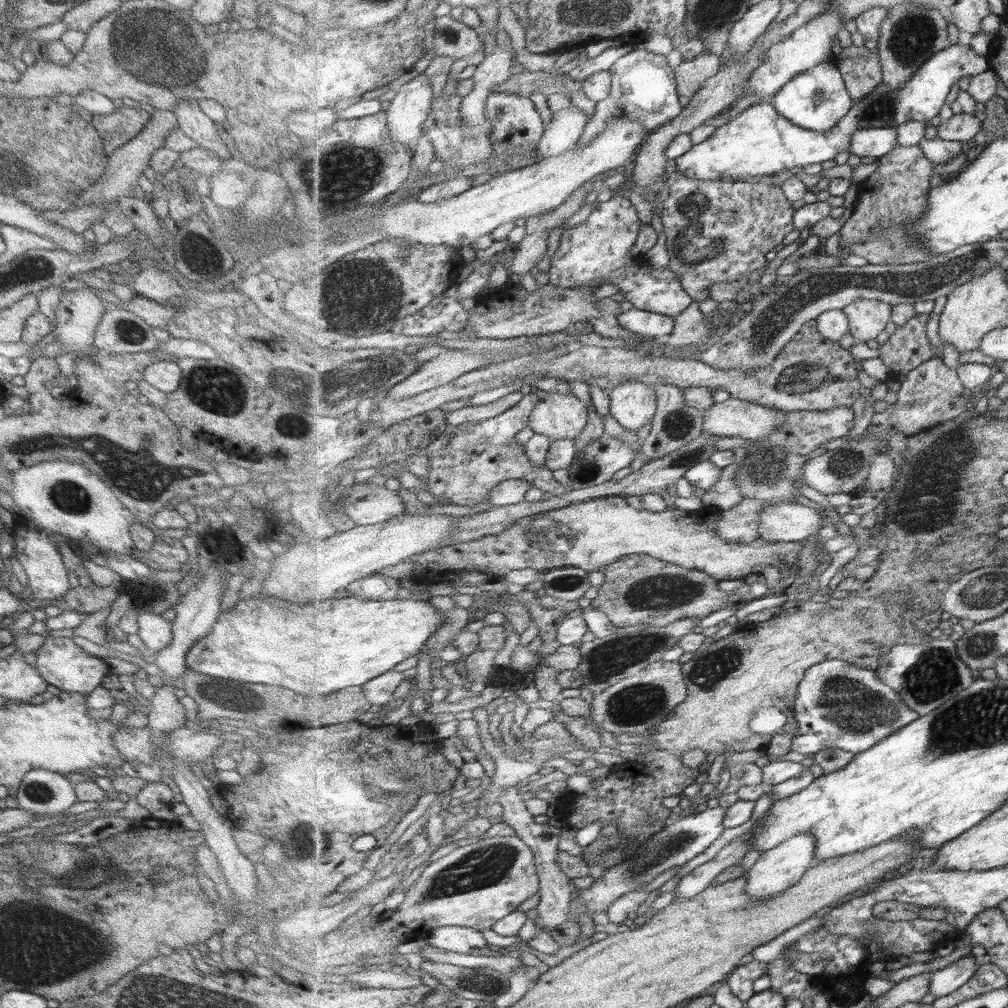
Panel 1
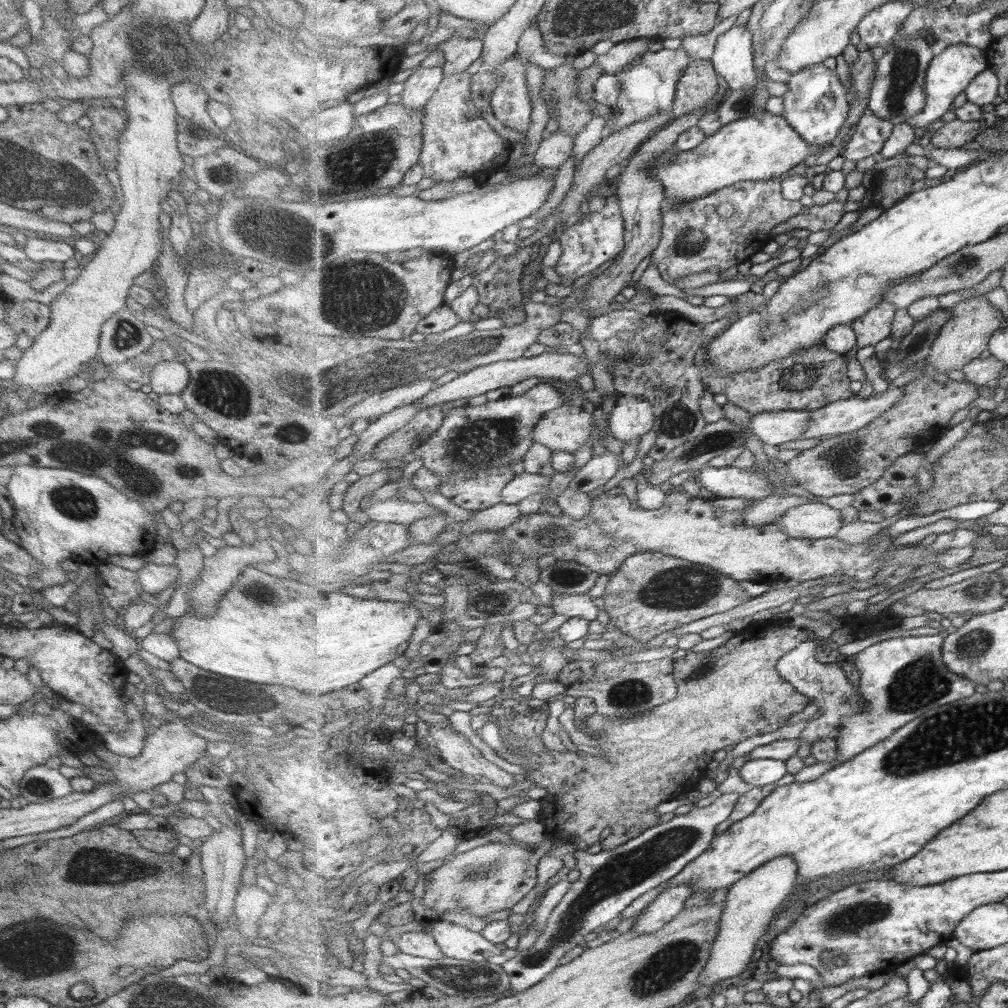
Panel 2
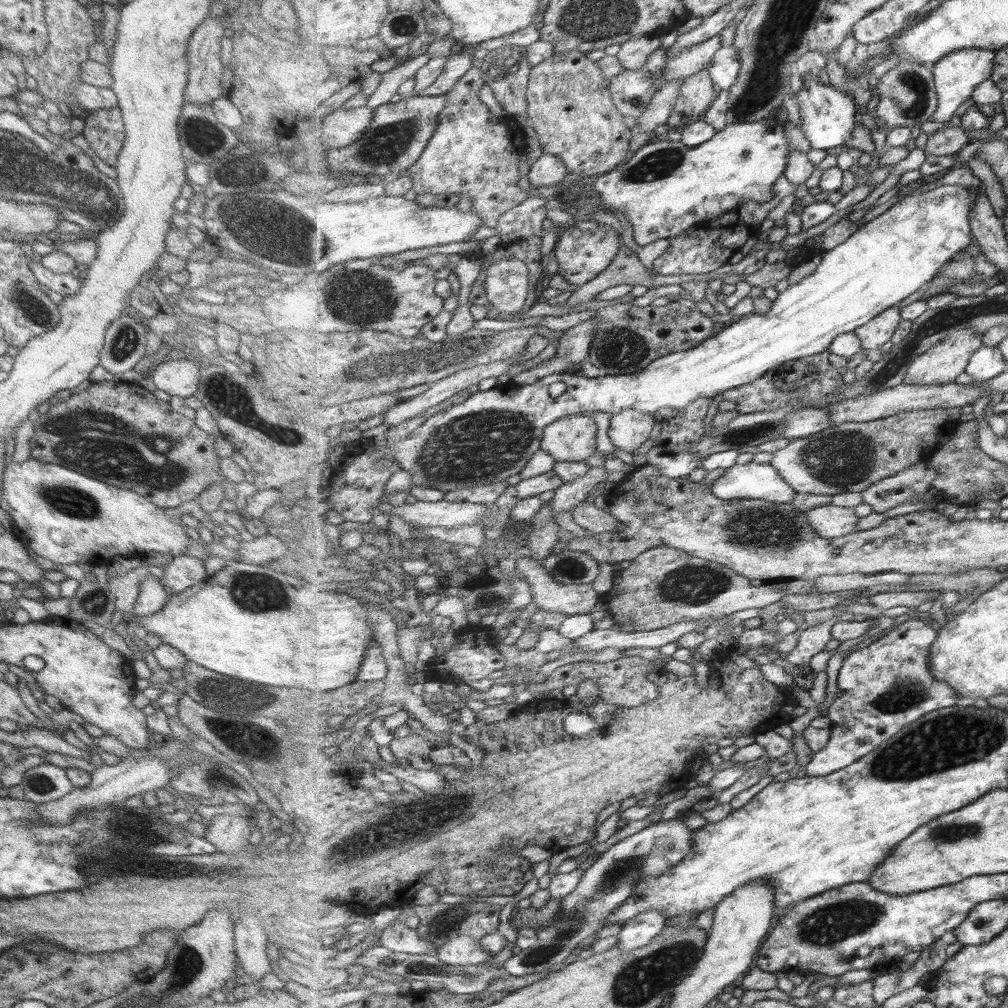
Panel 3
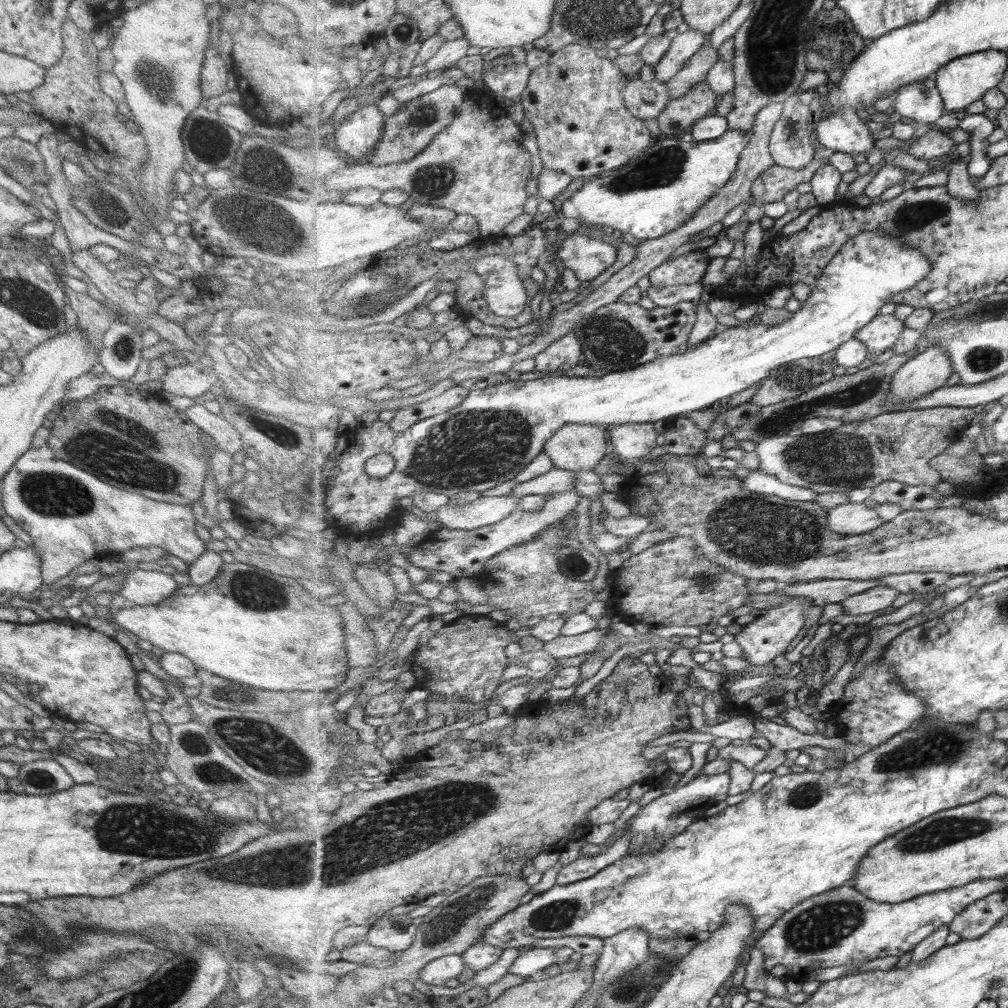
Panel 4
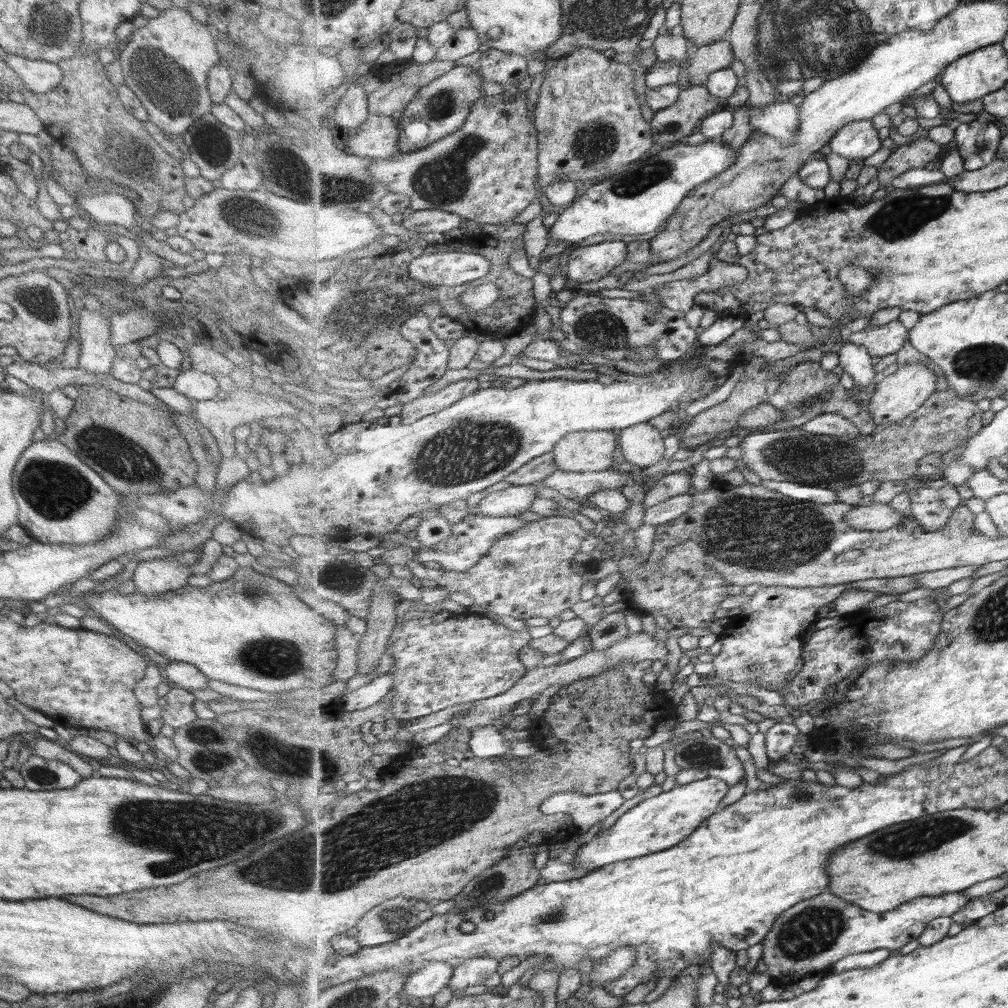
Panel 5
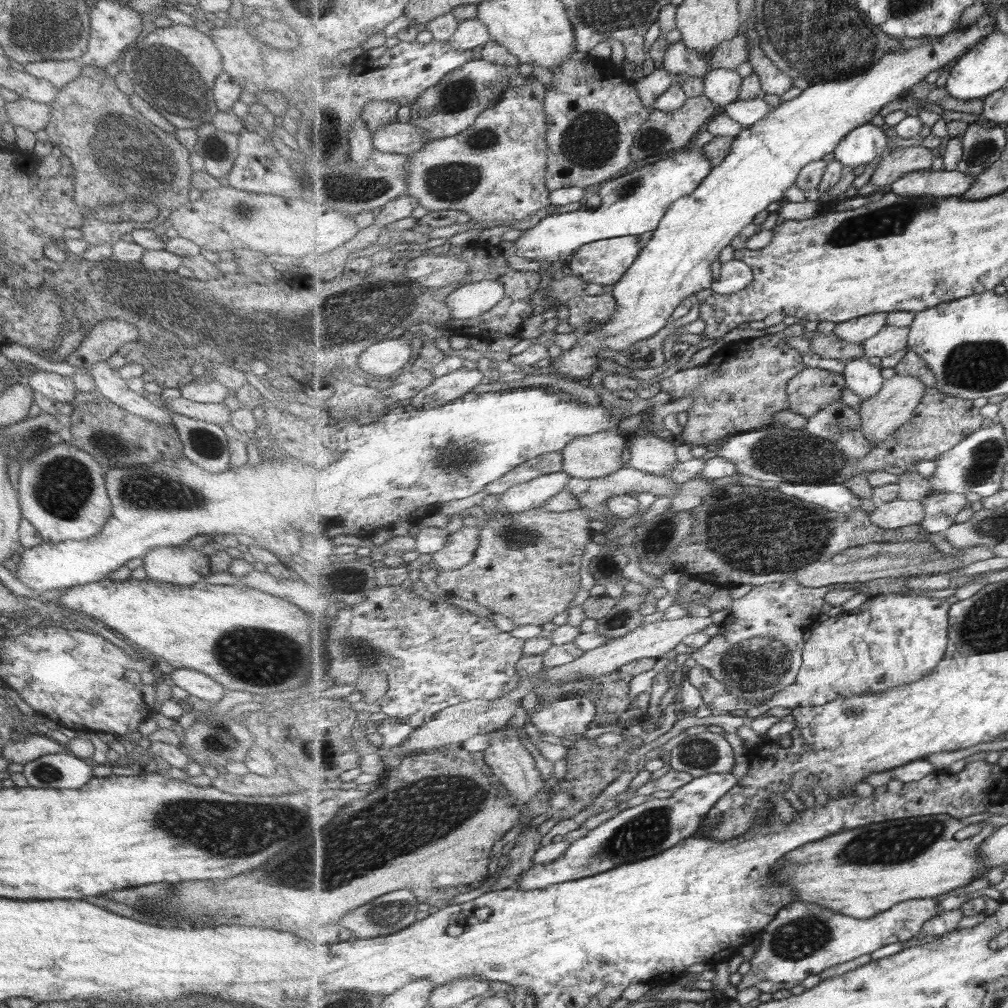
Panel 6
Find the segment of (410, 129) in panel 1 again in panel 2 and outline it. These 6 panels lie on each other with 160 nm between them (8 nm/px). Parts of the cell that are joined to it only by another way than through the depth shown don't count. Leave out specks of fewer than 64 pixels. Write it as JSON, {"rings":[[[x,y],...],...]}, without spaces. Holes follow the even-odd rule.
{"rings":[[[414,68],[401,92],[401,104],[412,109],[423,109],[433,98],[444,79],[444,68]]]}

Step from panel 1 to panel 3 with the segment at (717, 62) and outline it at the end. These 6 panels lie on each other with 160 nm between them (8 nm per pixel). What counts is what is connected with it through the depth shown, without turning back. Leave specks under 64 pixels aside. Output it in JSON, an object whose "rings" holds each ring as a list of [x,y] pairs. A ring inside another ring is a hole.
{"rings":[[[709,70],[688,76],[682,84],[677,104],[672,109],[667,125],[672,130],[680,131],[693,120],[703,118],[719,93]]]}

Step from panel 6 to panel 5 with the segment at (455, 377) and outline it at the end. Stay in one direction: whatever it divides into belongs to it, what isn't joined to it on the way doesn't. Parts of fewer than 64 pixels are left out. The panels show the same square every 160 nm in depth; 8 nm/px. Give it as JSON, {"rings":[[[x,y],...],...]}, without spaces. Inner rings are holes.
{"rings":[[[476,379],[454,381],[435,393],[420,396],[420,398],[405,404],[399,419],[402,423],[414,424],[421,421],[421,418],[451,408],[451,406],[479,389],[479,382]]]}

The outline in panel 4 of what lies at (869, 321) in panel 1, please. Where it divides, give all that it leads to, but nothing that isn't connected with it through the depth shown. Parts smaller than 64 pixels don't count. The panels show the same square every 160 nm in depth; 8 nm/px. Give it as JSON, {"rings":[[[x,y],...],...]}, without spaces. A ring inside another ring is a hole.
{"rings":[[[895,314],[877,316],[865,329],[857,332],[856,340],[863,342],[871,354],[883,354],[896,346],[905,328],[904,320],[895,318]]]}

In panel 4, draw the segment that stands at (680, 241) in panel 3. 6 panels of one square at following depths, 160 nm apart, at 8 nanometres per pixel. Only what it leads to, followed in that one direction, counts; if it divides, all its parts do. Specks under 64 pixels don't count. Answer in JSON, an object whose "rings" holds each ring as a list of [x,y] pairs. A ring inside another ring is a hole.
{"rings":[[[829,158],[822,161],[813,160],[803,170],[775,164],[753,183],[753,196],[757,199],[759,206],[769,202],[781,202],[801,183],[810,182],[817,170],[829,163]],[[705,249],[689,251],[678,258],[665,262],[655,268],[649,275],[650,284],[655,288],[665,288],[677,284],[702,283],[711,259],[705,254]]]}

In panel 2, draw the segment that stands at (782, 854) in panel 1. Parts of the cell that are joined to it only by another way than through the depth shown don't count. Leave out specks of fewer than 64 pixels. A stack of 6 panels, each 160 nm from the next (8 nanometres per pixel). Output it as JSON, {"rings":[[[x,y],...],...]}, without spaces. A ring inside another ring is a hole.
{"rings":[[[786,854],[750,872],[747,877],[741,878],[741,881],[730,888],[708,965],[700,976],[702,986],[717,988],[719,980],[746,975],[747,966],[753,960],[757,942],[767,932],[767,926],[773,922],[781,904],[789,900],[793,894],[798,886],[797,878],[799,873],[796,858]]]}

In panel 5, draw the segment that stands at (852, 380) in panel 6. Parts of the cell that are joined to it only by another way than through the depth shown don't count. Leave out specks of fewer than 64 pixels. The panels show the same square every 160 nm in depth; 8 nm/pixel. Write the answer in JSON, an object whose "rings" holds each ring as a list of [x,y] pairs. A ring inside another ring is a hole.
{"rings":[[[845,340],[843,346],[837,348],[837,353],[842,372],[850,375],[859,386],[872,384],[878,378],[873,355],[865,346],[858,346]]]}

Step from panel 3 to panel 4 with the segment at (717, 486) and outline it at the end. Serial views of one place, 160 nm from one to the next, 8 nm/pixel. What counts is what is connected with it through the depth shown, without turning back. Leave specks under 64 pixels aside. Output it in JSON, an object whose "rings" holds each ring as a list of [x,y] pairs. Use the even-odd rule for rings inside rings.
{"rings":[[[759,468],[749,471],[748,476],[741,480],[748,491],[775,495],[787,500],[811,502],[820,496],[816,490],[781,482],[781,479],[771,474],[765,474]]]}

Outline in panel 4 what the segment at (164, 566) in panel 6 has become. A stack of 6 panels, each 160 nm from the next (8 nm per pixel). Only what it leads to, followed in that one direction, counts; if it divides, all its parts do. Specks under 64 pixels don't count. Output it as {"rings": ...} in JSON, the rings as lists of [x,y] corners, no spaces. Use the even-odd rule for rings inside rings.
{"rings":[[[135,569],[127,572],[118,594],[123,596],[129,605],[147,606],[160,603],[177,588],[179,586],[171,575]]]}

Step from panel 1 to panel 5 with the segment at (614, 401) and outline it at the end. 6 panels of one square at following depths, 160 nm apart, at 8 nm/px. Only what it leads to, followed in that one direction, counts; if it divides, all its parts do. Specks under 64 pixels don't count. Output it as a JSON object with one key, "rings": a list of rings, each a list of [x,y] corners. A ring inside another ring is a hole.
{"rings":[[[651,422],[625,428],[617,435],[624,458],[635,467],[655,466],[665,456],[665,438]]]}

